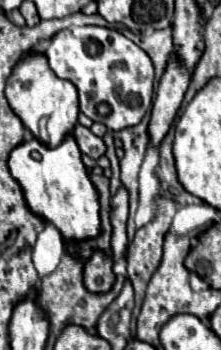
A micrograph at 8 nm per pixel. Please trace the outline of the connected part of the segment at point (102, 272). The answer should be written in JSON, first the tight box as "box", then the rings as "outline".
{"box":[84,251,116,293],"outline":[[[94,251],[92,257],[84,263],[84,287],[92,293],[104,293],[112,289],[116,275],[112,271],[112,257],[102,251]]]}

